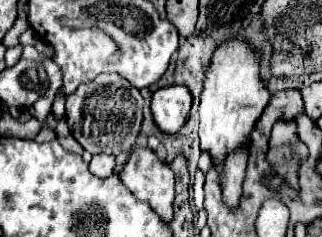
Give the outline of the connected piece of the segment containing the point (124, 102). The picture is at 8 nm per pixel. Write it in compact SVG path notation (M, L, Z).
M99 75L91 83L81 85L75 93L67 97L67 123L71 125L73 137L91 155L107 151L109 155L119 155L135 143L141 127L143 97L137 87L119 75Z

